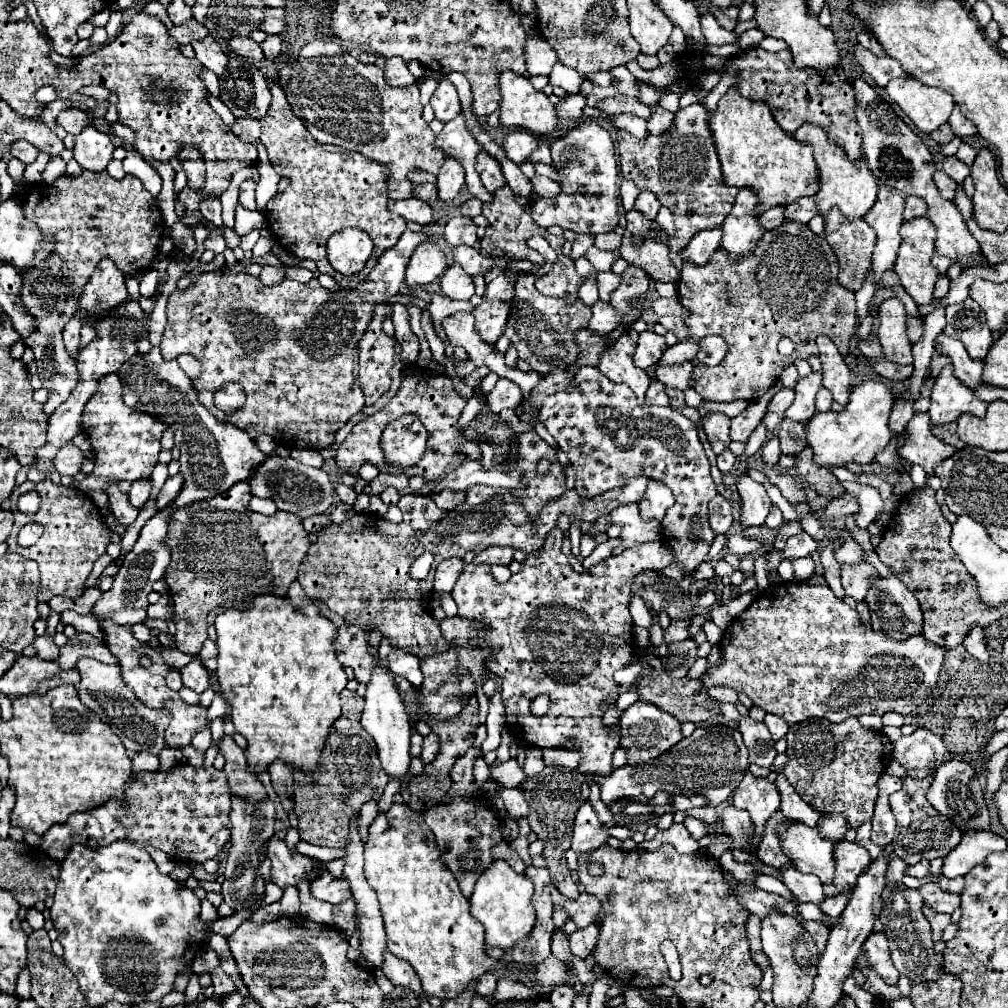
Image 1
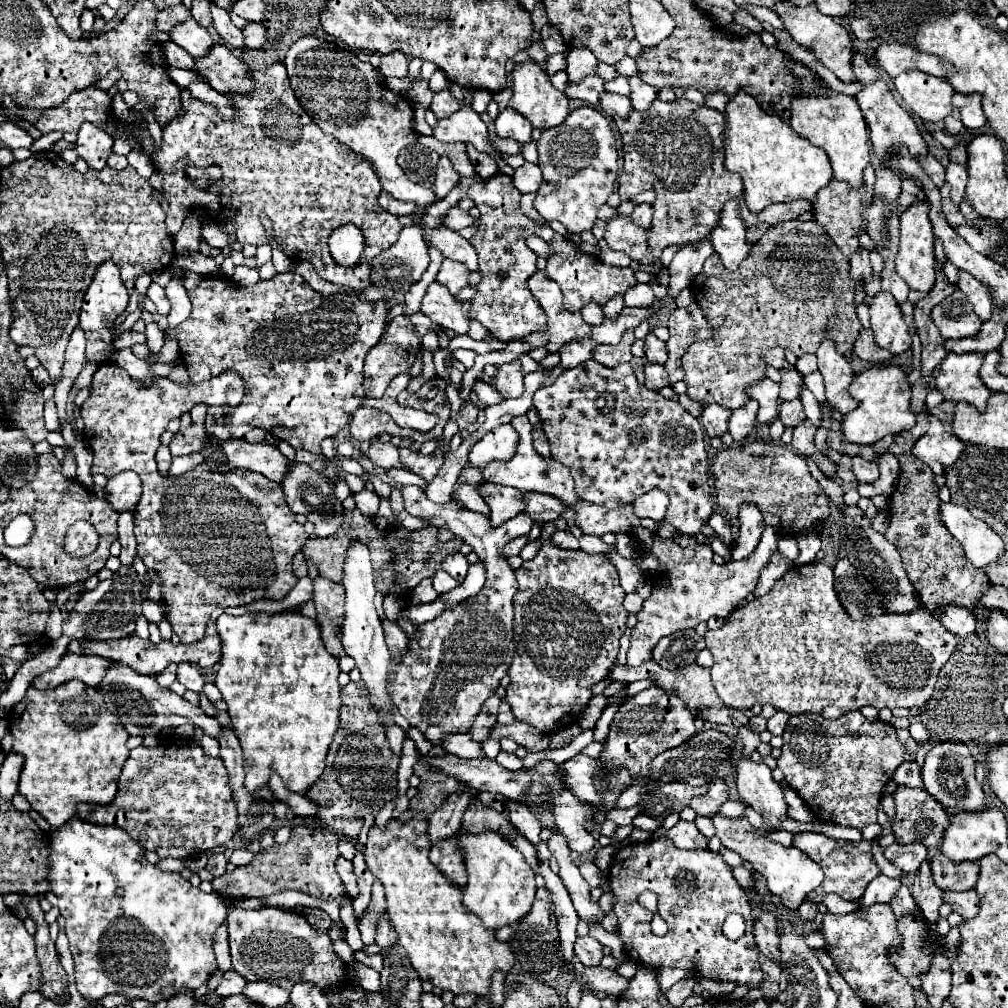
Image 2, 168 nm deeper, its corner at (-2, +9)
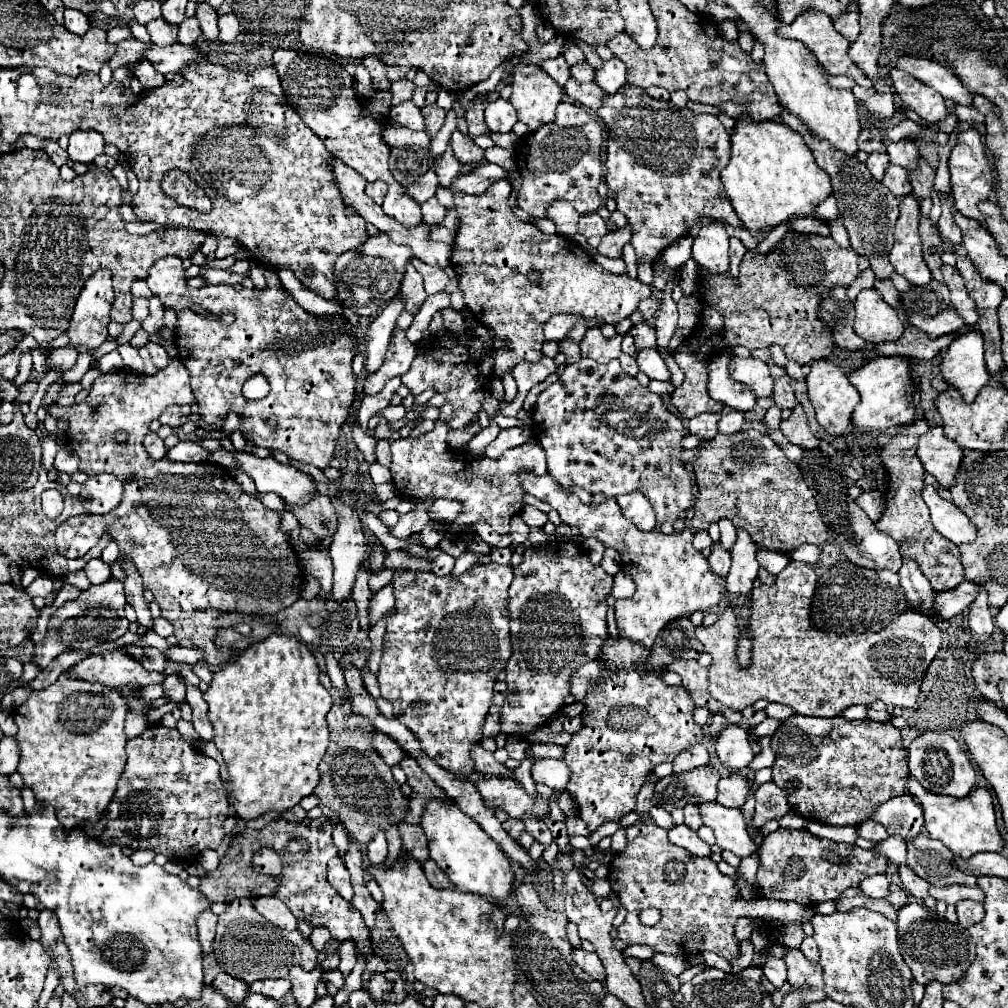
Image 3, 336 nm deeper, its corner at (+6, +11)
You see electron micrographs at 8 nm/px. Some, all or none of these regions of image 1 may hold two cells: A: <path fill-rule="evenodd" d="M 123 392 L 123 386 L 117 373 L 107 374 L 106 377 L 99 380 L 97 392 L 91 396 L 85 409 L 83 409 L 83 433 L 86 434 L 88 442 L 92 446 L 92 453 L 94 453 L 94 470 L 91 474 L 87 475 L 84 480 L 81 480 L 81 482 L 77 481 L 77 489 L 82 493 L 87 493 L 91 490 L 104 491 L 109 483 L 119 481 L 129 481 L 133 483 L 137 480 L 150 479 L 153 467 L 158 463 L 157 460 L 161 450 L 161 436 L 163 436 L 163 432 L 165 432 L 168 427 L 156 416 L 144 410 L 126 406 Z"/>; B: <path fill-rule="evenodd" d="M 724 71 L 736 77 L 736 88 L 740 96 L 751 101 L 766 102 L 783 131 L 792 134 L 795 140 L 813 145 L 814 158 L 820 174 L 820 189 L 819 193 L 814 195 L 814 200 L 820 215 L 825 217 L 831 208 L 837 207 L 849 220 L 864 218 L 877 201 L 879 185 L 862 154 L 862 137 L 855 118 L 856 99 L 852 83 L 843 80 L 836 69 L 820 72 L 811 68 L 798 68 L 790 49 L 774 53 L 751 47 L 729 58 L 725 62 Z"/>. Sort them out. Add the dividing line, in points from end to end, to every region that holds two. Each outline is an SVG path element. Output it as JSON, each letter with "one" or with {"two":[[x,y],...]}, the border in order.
{"A":"one","B":{"two":[[792,134],[803,122],[812,122],[819,125],[842,148],[849,159],[863,159]]}}

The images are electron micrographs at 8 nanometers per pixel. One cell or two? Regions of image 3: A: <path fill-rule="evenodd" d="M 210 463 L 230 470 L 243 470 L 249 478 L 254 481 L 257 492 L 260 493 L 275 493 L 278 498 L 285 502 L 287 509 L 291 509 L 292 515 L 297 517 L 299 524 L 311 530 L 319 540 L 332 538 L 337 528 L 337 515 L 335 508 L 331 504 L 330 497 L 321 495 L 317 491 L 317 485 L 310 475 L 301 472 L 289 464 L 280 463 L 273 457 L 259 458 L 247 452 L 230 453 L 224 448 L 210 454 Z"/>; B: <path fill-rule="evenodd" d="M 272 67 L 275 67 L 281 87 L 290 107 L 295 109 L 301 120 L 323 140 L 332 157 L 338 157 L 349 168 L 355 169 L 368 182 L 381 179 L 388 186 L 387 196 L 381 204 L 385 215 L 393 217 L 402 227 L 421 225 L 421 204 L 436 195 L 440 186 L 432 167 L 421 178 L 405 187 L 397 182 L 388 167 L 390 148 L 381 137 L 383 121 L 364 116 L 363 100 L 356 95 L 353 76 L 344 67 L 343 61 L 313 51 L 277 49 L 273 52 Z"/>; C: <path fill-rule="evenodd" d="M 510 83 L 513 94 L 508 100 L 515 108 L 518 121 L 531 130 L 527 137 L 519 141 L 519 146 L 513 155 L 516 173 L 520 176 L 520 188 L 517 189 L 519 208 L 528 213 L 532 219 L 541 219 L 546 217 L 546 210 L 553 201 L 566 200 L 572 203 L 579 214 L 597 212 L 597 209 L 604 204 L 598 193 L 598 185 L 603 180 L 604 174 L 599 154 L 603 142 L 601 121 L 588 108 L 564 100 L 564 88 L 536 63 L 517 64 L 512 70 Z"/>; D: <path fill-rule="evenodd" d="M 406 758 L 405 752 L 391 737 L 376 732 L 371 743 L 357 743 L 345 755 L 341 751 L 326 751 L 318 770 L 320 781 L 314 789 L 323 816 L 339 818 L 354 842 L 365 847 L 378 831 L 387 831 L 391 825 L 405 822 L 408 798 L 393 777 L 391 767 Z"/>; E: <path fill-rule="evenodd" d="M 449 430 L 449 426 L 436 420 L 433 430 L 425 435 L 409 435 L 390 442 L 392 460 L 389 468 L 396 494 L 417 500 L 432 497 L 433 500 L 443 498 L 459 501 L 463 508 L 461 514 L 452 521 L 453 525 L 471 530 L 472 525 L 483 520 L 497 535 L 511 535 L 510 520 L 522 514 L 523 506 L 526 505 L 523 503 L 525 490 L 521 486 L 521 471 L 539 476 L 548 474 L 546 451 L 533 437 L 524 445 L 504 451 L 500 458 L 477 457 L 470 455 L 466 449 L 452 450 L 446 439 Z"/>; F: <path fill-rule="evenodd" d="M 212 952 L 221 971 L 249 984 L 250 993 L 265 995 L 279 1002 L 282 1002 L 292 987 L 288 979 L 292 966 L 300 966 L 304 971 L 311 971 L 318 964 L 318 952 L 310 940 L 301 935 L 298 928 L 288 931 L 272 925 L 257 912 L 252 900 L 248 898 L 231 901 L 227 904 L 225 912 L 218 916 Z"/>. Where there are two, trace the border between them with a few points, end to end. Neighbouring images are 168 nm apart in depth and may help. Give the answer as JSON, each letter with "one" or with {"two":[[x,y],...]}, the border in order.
{"A":{"two":[[318,492],[305,504],[291,509]]},"B":{"two":[[405,187],[405,193],[419,206]]},"C":{"two":[[564,100],[555,108],[554,118],[550,122],[541,125],[531,132]]},"D":{"two":[[371,743],[370,746],[390,767]]},"E":"one","F":{"two":[[287,977],[262,978],[254,980],[249,984]]}}

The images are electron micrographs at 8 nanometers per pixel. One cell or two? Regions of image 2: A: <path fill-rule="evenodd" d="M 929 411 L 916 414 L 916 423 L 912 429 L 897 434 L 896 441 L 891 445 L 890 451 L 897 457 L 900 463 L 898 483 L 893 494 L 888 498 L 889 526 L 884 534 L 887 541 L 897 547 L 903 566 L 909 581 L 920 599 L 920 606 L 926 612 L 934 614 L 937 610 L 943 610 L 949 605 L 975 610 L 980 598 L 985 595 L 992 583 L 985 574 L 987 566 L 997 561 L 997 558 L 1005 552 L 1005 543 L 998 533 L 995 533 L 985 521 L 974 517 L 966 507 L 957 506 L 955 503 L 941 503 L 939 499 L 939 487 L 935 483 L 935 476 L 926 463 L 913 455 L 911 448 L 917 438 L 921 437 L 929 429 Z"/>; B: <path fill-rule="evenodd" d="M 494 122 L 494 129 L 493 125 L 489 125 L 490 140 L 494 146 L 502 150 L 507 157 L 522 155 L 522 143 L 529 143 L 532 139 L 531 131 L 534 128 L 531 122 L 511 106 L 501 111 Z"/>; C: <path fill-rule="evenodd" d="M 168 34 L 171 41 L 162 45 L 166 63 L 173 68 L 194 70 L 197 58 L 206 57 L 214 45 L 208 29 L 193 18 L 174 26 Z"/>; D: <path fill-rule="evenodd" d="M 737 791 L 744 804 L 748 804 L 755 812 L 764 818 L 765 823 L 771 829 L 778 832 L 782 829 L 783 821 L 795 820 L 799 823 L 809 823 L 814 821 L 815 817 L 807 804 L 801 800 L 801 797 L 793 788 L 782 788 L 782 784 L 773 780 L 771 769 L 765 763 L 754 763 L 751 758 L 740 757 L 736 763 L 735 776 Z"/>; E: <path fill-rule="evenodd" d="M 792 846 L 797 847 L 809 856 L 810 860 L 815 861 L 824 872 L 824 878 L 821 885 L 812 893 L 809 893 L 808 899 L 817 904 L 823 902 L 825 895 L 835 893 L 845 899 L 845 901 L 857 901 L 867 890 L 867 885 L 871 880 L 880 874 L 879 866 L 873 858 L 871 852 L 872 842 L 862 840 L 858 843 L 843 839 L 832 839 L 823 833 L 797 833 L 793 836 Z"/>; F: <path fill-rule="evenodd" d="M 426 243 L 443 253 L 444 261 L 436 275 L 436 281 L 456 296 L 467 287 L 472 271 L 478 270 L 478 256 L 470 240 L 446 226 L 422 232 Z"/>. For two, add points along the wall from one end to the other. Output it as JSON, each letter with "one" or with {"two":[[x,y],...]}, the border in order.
{"A":{"two":[[941,503],[941,522],[961,545],[966,557],[975,566],[984,570]]},"B":{"two":[[494,128],[494,132],[499,137],[509,137],[521,144]]},"C":{"two":[[170,42],[173,41],[196,58]]},"D":{"two":[[783,788],[784,798],[788,806],[787,812],[791,818]]},"E":"one","F":{"two":[[444,258],[459,261],[471,271]]}}

